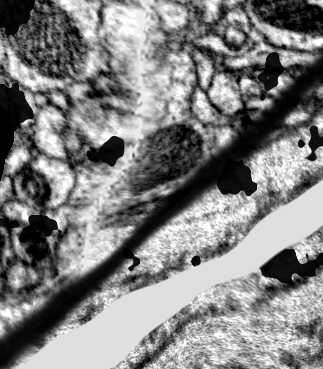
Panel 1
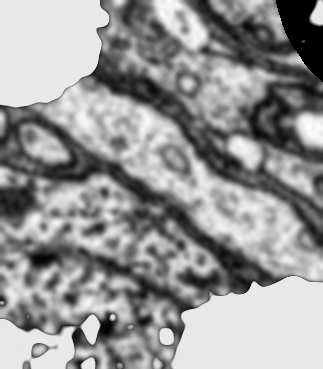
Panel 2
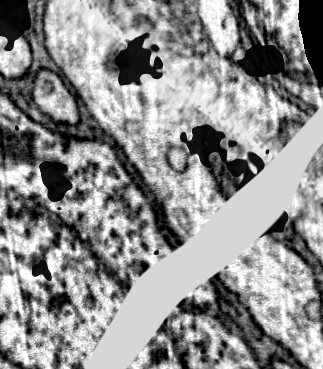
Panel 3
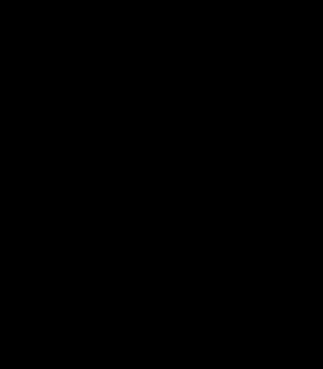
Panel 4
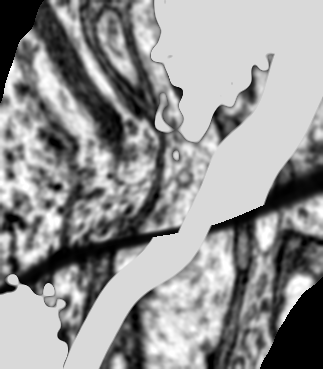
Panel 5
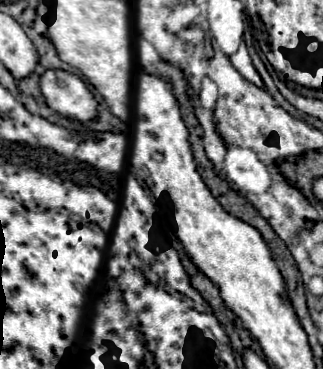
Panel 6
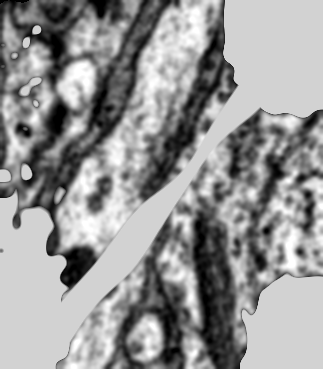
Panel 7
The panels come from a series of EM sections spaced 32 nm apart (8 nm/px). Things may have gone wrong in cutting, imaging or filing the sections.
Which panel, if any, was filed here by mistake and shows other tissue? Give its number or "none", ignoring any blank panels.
1

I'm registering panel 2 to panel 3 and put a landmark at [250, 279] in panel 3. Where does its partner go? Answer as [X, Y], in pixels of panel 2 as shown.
[244, 232]

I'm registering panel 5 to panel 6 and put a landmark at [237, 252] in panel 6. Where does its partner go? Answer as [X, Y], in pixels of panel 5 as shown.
[211, 292]

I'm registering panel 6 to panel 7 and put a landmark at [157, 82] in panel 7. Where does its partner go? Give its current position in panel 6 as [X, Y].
[222, 235]

